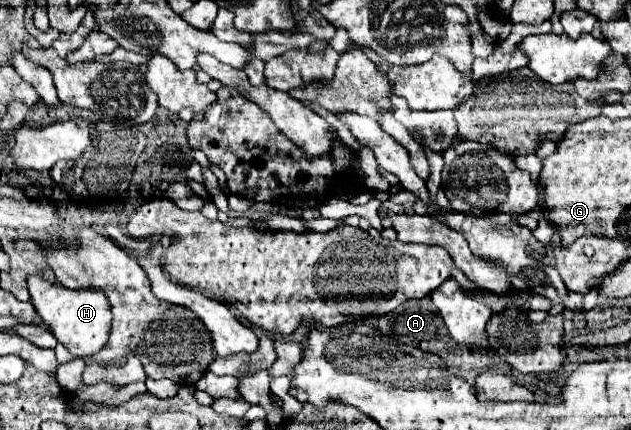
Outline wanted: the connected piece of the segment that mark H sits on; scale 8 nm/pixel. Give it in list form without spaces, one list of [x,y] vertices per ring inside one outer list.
[[[38,274],[28,276],[28,290],[30,290],[30,300],[40,314],[40,318],[50,326],[52,334],[62,342],[74,356],[92,356],[102,350],[102,346],[108,340],[110,332],[110,304],[98,288],[78,288],[70,290],[64,288],[62,284],[52,284],[44,280]]]

